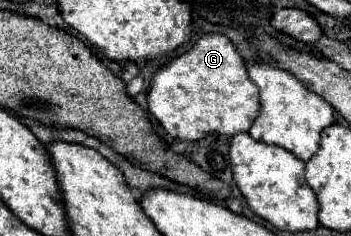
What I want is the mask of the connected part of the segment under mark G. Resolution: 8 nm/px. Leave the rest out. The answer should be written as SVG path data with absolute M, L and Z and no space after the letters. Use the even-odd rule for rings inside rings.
M203 35L191 51L175 57L151 79L147 93L149 113L157 117L163 129L183 141L199 141L207 135L235 135L249 131L259 105L259 89L247 75L247 67L239 51L225 35Z

